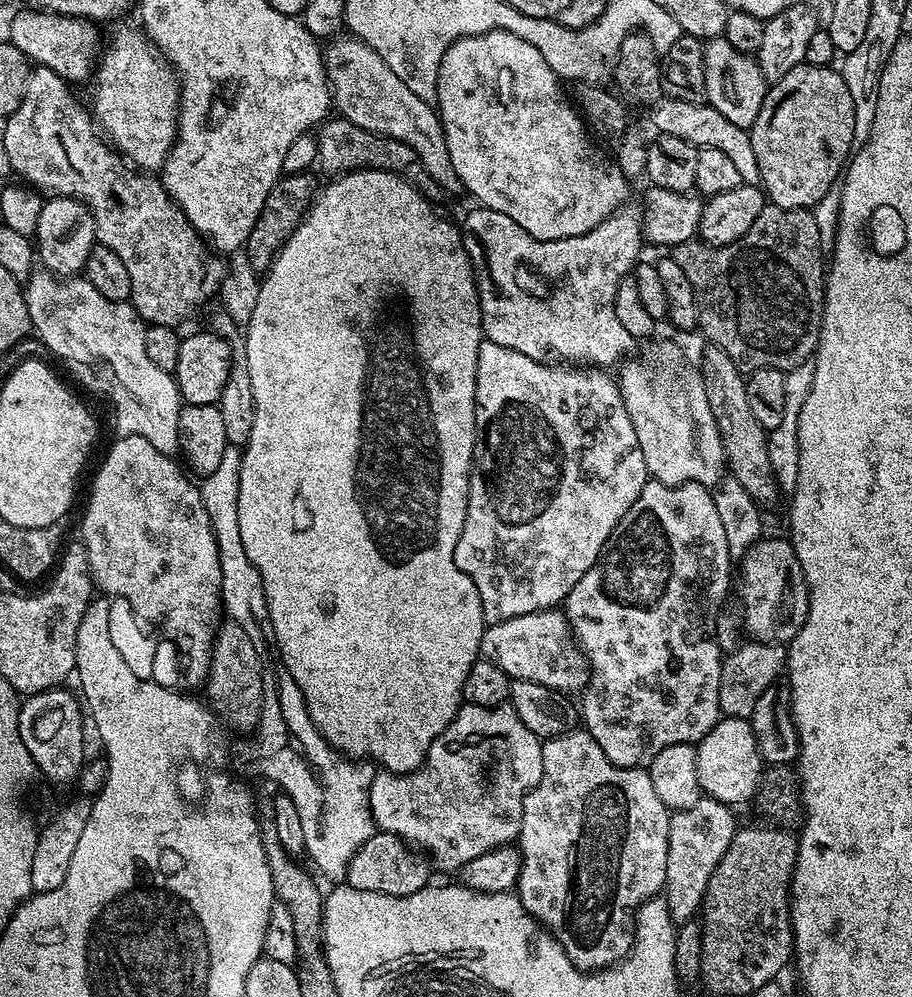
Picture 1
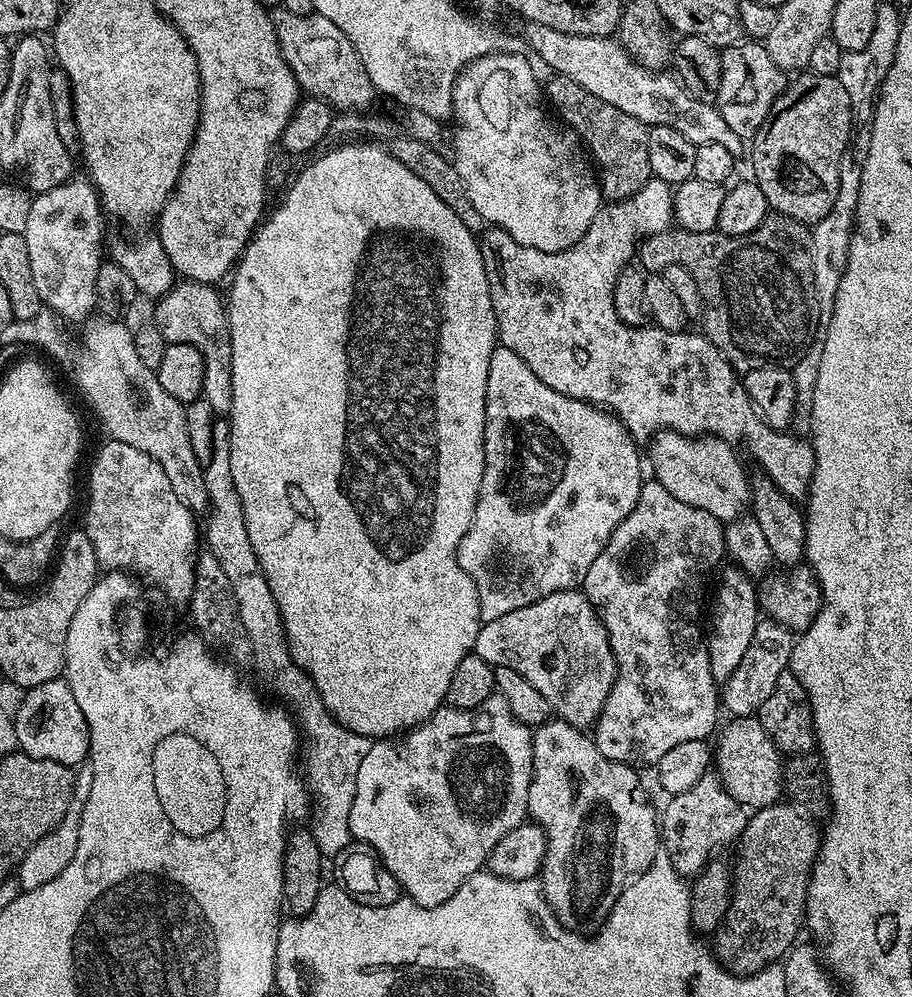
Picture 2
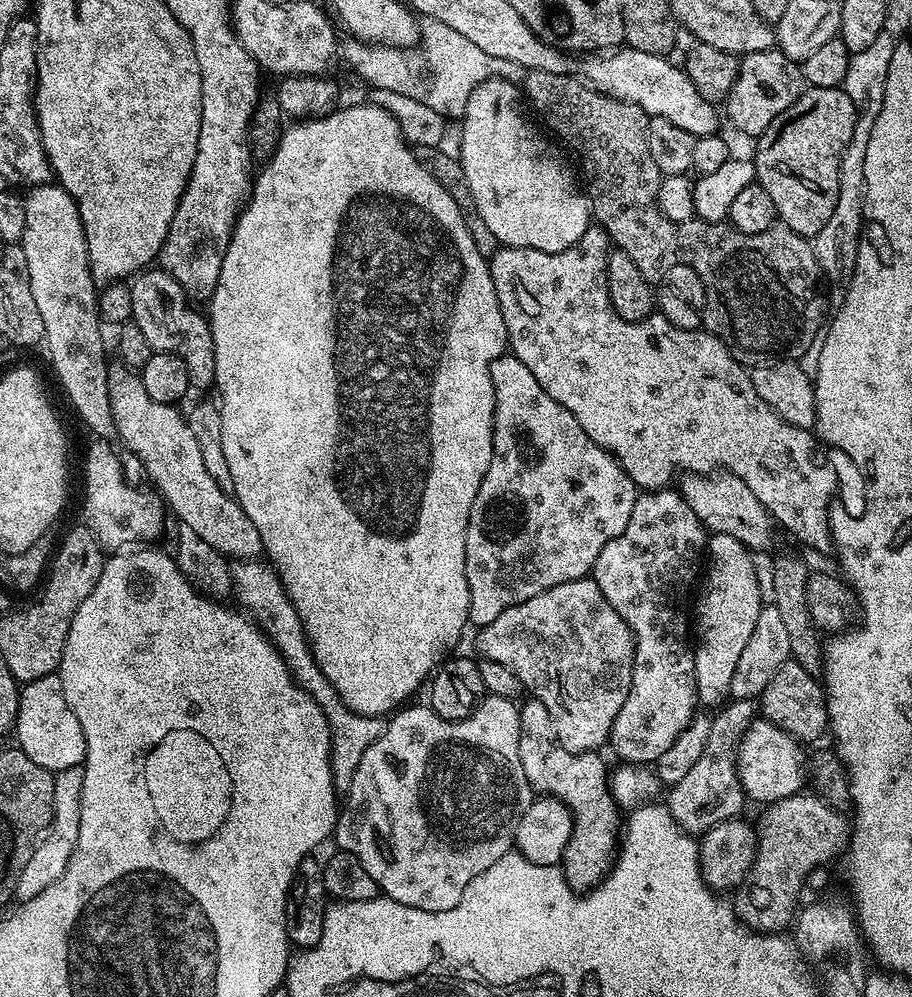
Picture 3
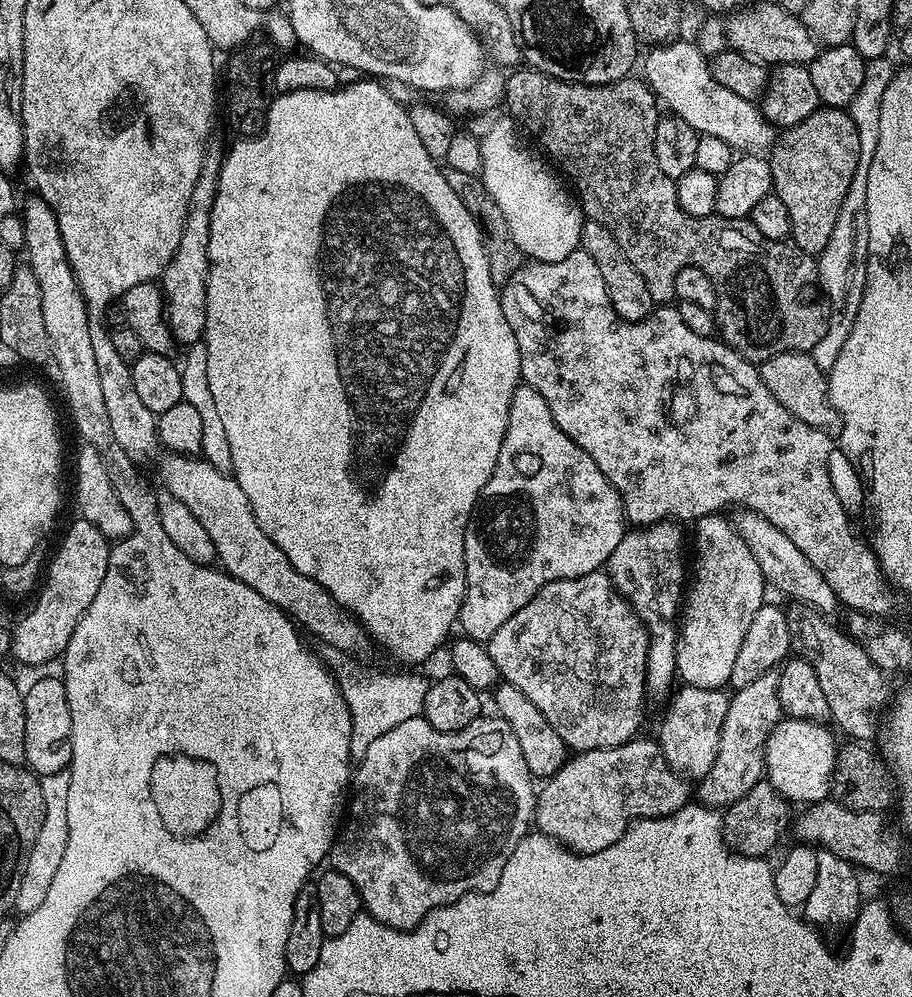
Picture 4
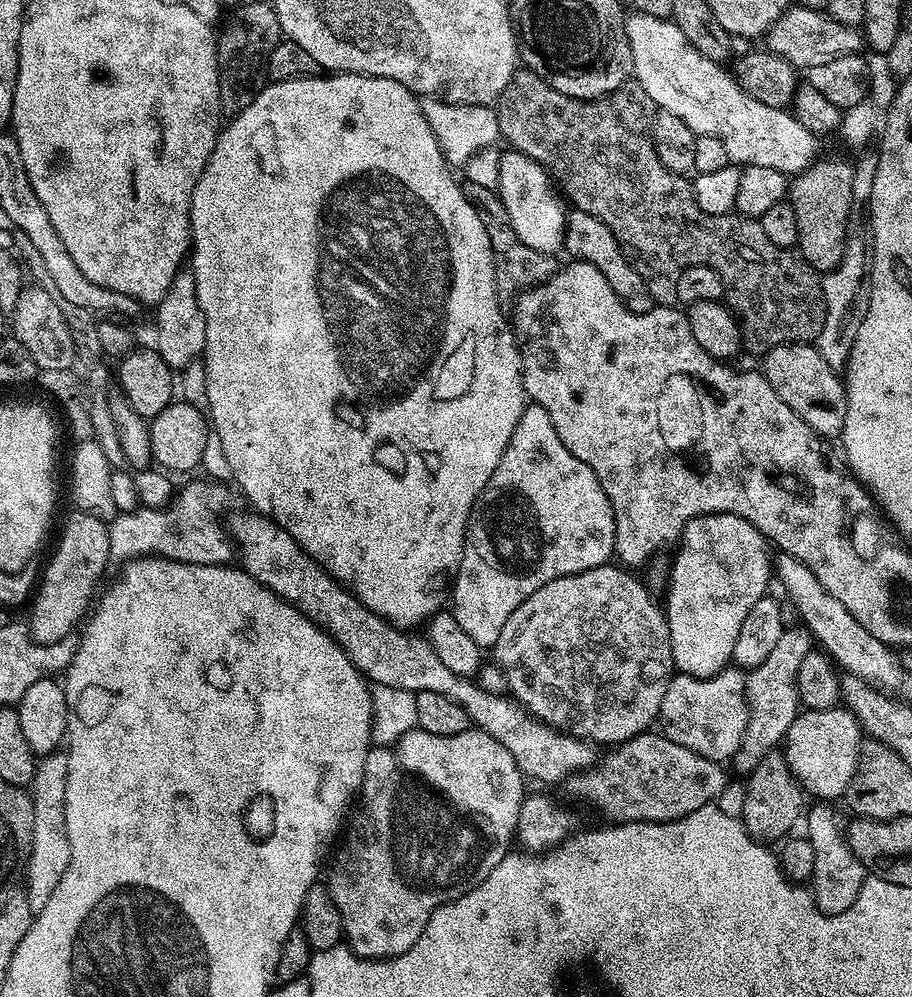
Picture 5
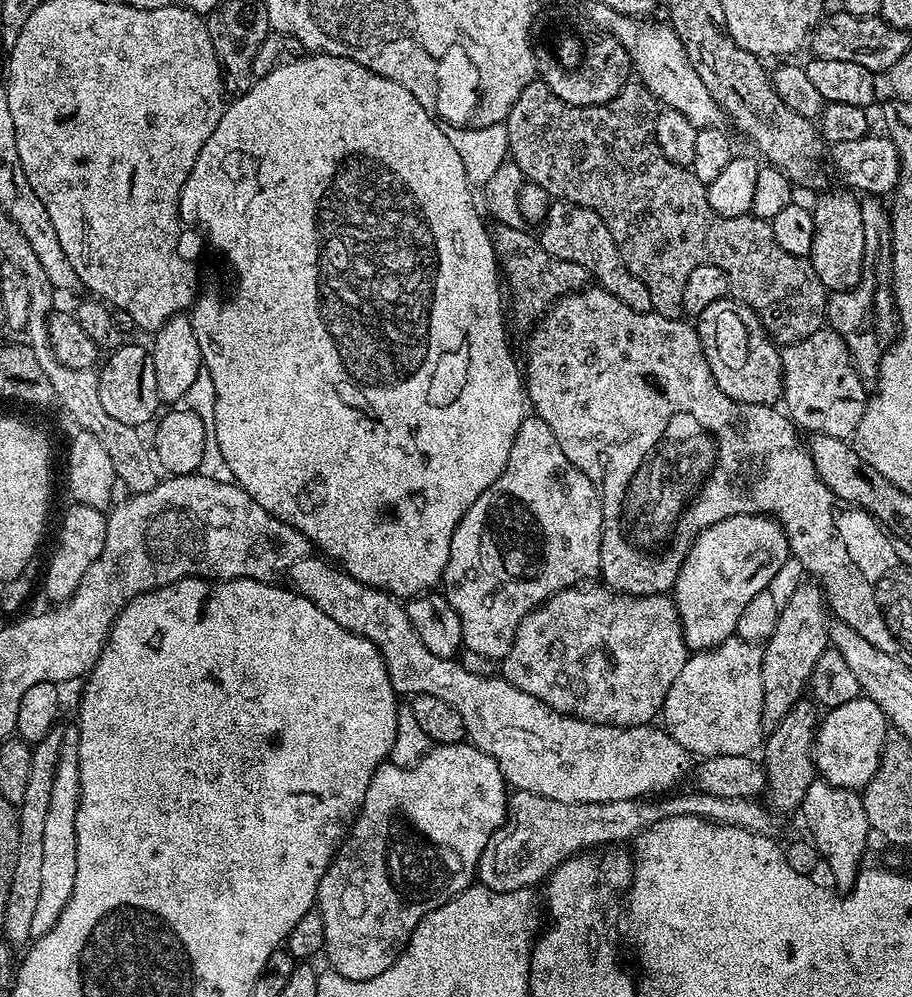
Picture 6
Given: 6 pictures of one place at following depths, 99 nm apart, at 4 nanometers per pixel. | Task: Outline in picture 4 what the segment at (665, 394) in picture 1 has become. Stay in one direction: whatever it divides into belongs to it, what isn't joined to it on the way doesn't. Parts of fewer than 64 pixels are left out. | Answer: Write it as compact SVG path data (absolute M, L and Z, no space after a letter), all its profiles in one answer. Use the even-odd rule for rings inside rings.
M749 508L733 511L730 519L736 531L740 533L742 542L750 546L750 554L754 554L758 570L762 570L765 581L771 587L773 584L778 591L793 596L793 601L808 604L818 612L832 614L832 611L838 608L836 595L834 590L830 590L830 586L826 586L826 578L822 578L822 574L818 574L818 570L814 570L810 562L806 562L806 554L802 554L802 550L798 550L798 546L794 546L794 542L790 542L790 538L786 538L786 534L778 530L778 526L774 526L774 522Z

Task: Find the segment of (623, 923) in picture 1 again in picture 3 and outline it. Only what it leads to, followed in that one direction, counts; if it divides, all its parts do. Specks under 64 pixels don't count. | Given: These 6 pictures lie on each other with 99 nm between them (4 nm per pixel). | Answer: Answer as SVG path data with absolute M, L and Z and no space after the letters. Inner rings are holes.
M531 698L519 705L520 737L518 738L518 758L522 758L522 770L526 770L526 782L530 782L533 793L542 796L553 796L562 801L572 815L572 833L570 842L564 851L562 867L564 877L570 887L577 890L595 888L608 875L618 851L618 841L622 836L622 815L610 787L610 768L604 765L599 751L571 752L556 740L556 732L548 721L548 711L542 702Z

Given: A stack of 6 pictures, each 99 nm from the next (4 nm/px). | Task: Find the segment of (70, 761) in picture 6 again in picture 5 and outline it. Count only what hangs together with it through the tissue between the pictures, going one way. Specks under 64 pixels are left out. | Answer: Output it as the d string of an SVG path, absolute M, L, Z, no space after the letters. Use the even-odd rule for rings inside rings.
M57 750L43 757L36 765L36 773L30 785L30 795L34 806L34 834L32 852L26 865L26 891L30 910L40 912L50 902L50 894L62 882L62 876L70 866L70 838L66 834L66 774L68 773L68 753Z

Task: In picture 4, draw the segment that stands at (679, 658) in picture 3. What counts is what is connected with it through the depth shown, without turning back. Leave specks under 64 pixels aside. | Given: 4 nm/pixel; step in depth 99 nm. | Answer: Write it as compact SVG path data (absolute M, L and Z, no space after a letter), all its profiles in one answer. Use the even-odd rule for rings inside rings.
M672 520L633 527L625 531L622 542L614 546L614 554L610 554L606 565L613 586L627 598L648 631L646 692L649 697L667 697L678 680L676 638L678 617L682 612L682 597L686 592L684 536L680 533L680 528L681 525Z

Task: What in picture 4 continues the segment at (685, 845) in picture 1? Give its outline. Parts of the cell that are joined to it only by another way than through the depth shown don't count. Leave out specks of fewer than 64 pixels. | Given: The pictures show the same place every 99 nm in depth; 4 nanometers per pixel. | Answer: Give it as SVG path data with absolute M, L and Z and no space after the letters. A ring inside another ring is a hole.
M775 671L762 674L762 678L754 678L747 686L735 689L731 693L726 722L722 722L722 738L718 738L718 758L714 758L714 766L705 776L699 777L699 803L717 810L738 802L742 794L765 779L764 747L766 738L778 726L782 718L778 700L778 675Z

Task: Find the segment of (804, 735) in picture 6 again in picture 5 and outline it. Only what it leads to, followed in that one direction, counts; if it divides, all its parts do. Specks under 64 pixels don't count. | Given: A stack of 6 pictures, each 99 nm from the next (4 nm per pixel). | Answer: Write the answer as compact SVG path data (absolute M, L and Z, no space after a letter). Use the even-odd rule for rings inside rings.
M777 750L766 754L766 758L762 758L762 762L758 762L758 766L754 766L754 770L747 773L746 780L748 785L744 788L742 813L744 829L761 842L783 841L793 831L791 828L795 826L796 819L799 816L801 819L806 808L806 793L796 781L796 775L790 770L783 751Z

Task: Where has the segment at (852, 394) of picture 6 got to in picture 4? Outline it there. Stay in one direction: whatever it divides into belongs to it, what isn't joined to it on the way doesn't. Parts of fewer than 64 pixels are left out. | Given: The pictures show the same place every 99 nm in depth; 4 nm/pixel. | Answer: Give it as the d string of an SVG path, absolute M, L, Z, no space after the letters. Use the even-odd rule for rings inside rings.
M775 352L759 365L762 382L766 382L766 390L778 398L794 419L806 422L806 426L814 426L814 430L822 430L822 434L838 438L842 434L842 418L828 397L828 378L825 372L818 370L818 364L807 352Z

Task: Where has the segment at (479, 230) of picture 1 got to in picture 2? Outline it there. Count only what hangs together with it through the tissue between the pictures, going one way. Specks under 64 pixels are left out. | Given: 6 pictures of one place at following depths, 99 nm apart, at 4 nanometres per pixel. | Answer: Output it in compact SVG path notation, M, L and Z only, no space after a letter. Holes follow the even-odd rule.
M652 176L634 195L625 196L622 200L608 202L601 206L598 214L594 214L594 222L590 222L590 230L586 230L584 237L578 242L574 242L574 246L561 252L534 250L530 246L522 246L518 242L514 242L514 238L510 238L510 234L506 234L506 230L495 226L485 227L484 231L479 233L478 239L482 250L482 262L486 266L486 278L490 282L490 298L494 306L496 334L499 343L503 347L514 350L514 354L518 354L518 358L522 358L522 362L526 362L526 366L530 366L530 370L534 370L534 374L538 374L538 378L542 378L542 382L546 382L546 386L558 390L558 394L566 394L570 398L584 400L587 404L595 404L597 408L603 408L611 412L613 416L618 417L623 422L624 428L632 435L632 439L637 442L651 441L657 432L665 430L681 432L684 436L716 436L719 440L724 440L733 446L740 446L744 440L749 454L760 463L759 471L770 477L782 490L782 494L788 496L789 500L793 502L803 501L807 497L808 487L812 481L814 466L816 465L816 455L811 443L807 439L797 438L791 431L774 429L761 418L756 407L752 404L752 399L746 394L743 379L738 378L738 373L733 368L732 363L708 341L707 336L703 334L691 336L691 331L688 330L667 332L655 326L632 328L626 322L622 322L622 318L618 318L618 314L614 310L614 282L618 282L618 274L622 274L622 270L633 263L640 241L645 236L667 232L669 228L673 227L673 191L673 185L662 182L662 178Z

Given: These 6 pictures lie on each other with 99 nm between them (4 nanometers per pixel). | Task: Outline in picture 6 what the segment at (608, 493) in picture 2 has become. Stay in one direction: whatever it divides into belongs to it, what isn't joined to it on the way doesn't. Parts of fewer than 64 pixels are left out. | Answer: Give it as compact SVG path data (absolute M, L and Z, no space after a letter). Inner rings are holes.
M535 414L529 415L522 422L522 426L514 438L514 446L510 446L510 458L506 462L506 470L502 470L502 474L498 474L498 478L489 486L489 490L490 494L500 494L500 498L496 498L496 504L492 504L488 508L488 518L486 518L484 530L482 530L482 540L480 540L482 578L480 578L480 582L476 582L476 580L470 582L470 578L464 578L460 582L464 588L460 588L460 592L456 594L455 606L458 606L456 612L462 612L462 616L464 616L464 618L458 618L458 622L462 622L464 648L474 654L486 654L491 660L499 661L508 653L512 645L512 638L508 633L515 629L527 612L531 612L533 608L536 608L543 600L547 600L556 592L561 592L564 588L570 588L587 581L599 573L604 526L602 524L602 502L594 482L590 482L590 478L586 478L586 474L582 474L582 470L578 470L578 466L574 466L570 462L570 458L566 458L566 454L562 454L562 446L558 446L558 438L554 438L554 430L550 430L550 426L546 426L546 422L542 422L539 416Z

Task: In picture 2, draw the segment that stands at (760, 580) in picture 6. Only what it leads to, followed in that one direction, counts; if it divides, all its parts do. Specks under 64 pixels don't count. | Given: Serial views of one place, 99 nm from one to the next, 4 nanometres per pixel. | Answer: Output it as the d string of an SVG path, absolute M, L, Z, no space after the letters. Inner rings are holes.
M737 566L729 567L719 573L720 585L716 588L716 601L712 604L712 629L709 627L706 632L710 674L720 686L727 682L734 670L738 670L738 662L742 662L746 649L754 639L758 619L758 588L753 577Z

